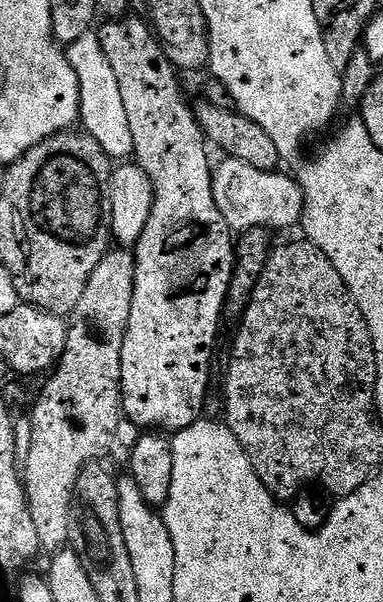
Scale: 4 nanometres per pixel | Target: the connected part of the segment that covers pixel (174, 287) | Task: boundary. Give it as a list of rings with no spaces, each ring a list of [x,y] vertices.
[[[126,17],[106,22],[106,27],[99,31],[101,43],[108,60],[119,77],[120,92],[123,93],[123,105],[127,108],[127,121],[131,121],[131,137],[133,138],[133,155],[136,162],[152,177],[154,194],[151,217],[147,217],[147,229],[143,229],[141,240],[135,244],[135,258],[137,272],[135,273],[135,293],[131,301],[131,321],[127,329],[127,337],[123,341],[123,357],[121,358],[121,402],[123,415],[126,420],[138,423],[141,429],[160,429],[165,433],[176,433],[187,429],[196,419],[202,418],[205,407],[205,398],[209,395],[209,378],[213,375],[213,350],[217,347],[217,334],[221,331],[221,314],[224,316],[229,301],[229,286],[233,280],[233,270],[237,267],[237,249],[235,246],[235,232],[228,221],[223,217],[219,205],[215,201],[213,192],[214,164],[209,164],[207,138],[197,122],[194,108],[189,108],[185,95],[181,92],[181,83],[177,80],[178,68],[167,57],[164,45],[157,38],[156,31],[148,22],[141,19]]]

